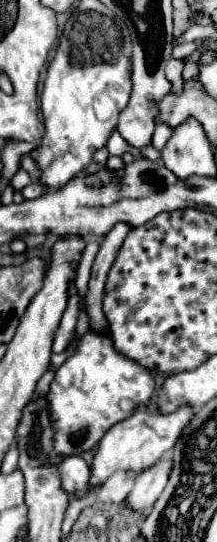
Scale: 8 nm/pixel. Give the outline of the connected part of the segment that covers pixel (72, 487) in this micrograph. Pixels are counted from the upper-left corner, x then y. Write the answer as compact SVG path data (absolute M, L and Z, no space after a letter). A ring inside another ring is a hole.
M80 455L64 459L60 465L60 483L64 483L64 491L68 491L70 497L76 495L76 491L84 491L84 487L88 487L88 475L90 467Z

